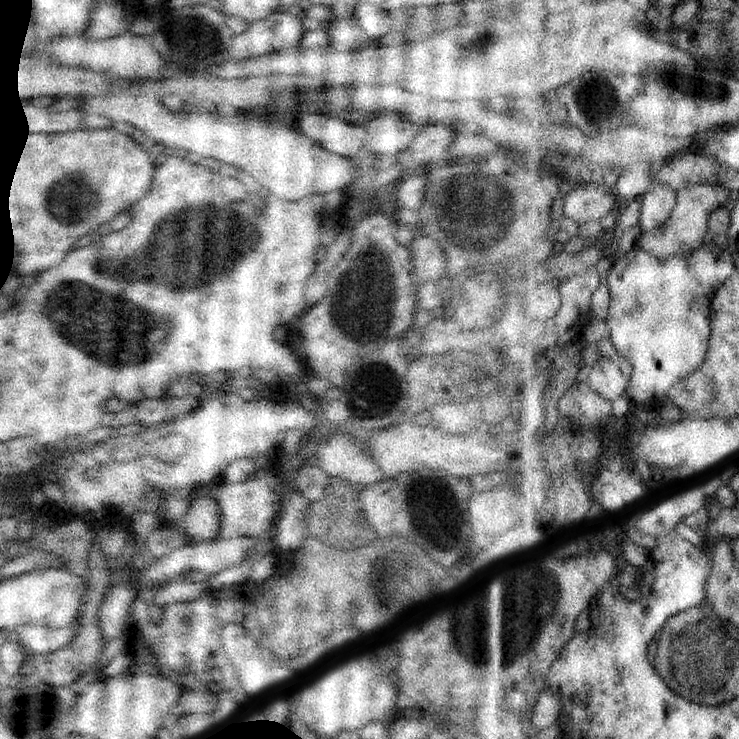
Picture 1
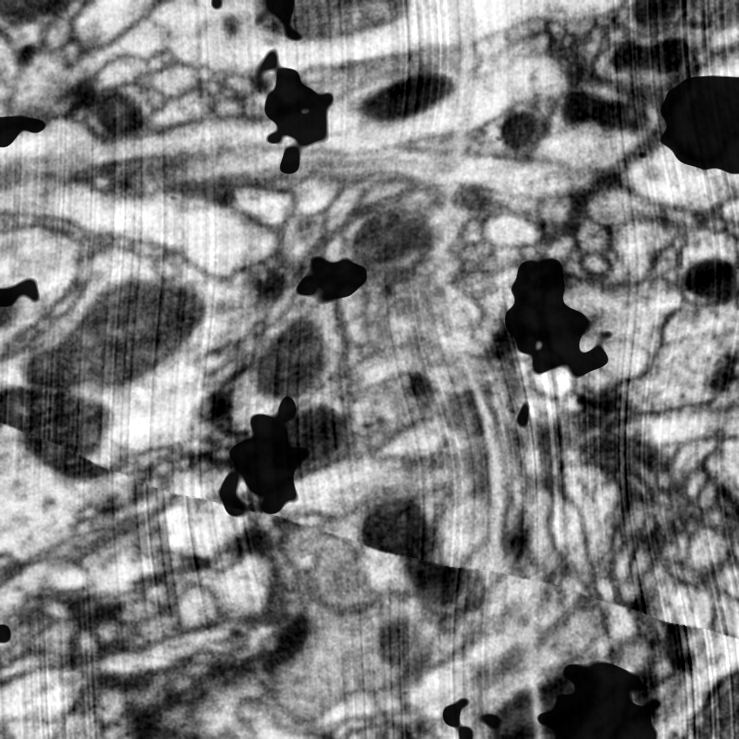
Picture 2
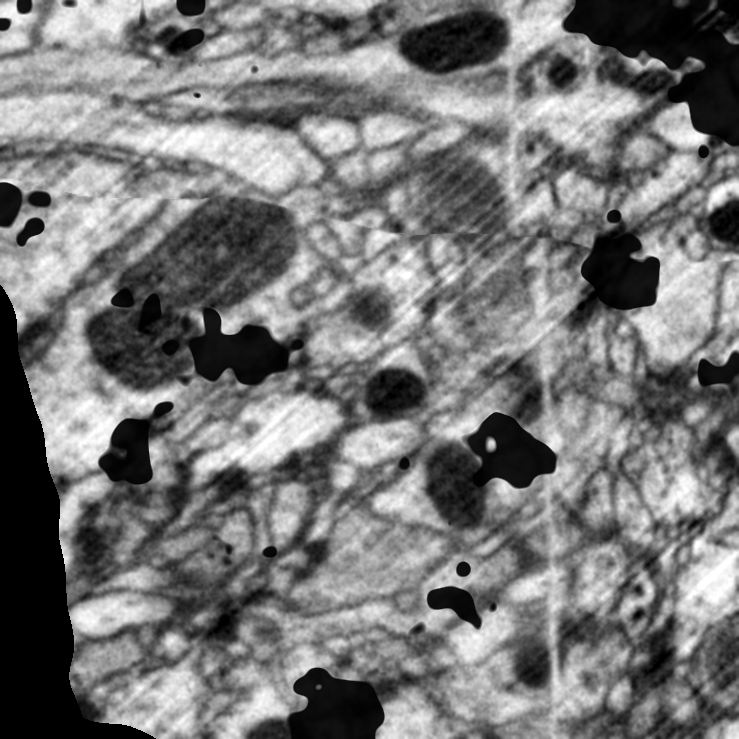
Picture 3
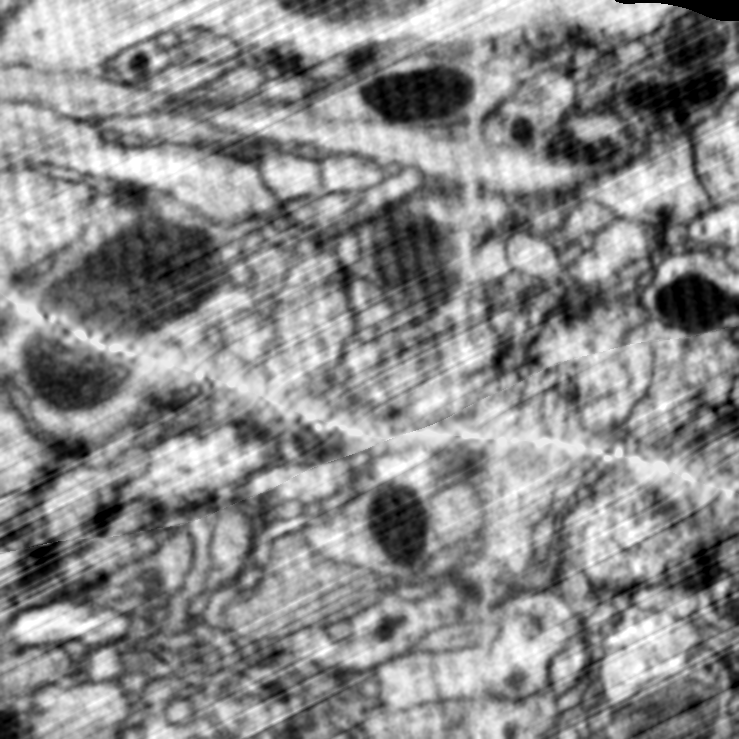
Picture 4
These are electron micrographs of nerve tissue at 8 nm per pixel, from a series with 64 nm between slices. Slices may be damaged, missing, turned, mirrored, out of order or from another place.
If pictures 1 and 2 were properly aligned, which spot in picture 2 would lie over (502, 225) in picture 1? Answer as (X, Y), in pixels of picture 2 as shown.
(415, 253)

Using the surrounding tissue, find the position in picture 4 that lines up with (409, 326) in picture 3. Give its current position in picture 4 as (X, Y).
(321, 369)

